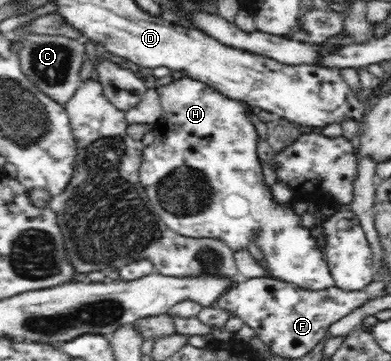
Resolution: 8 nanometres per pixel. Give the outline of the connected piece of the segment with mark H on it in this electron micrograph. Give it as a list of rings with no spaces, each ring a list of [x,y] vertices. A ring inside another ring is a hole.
[[[186,75],[183,78],[173,80],[168,85],[155,86],[154,88],[158,92],[160,104],[162,104],[162,115],[153,123],[154,141],[150,145],[146,145],[142,150],[139,178],[140,183],[144,186],[145,192],[147,193],[149,206],[154,209],[154,212],[164,222],[167,228],[172,229],[175,233],[184,237],[222,240],[234,252],[244,250],[248,246],[252,236],[256,235],[256,238],[258,238],[256,245],[264,254],[265,262],[267,263],[268,270],[272,273],[272,278],[287,281],[288,284],[294,284],[298,288],[308,289],[310,291],[322,291],[334,287],[334,279],[330,274],[327,262],[322,259],[322,249],[318,247],[317,239],[312,236],[311,229],[306,229],[306,227],[300,225],[300,216],[294,212],[292,205],[276,204],[274,198],[272,198],[270,186],[264,182],[262,162],[260,162],[261,160],[258,158],[258,154],[256,154],[256,145],[258,145],[259,136],[254,122],[250,119],[250,107],[244,102],[226,97],[208,84],[192,79]]]

